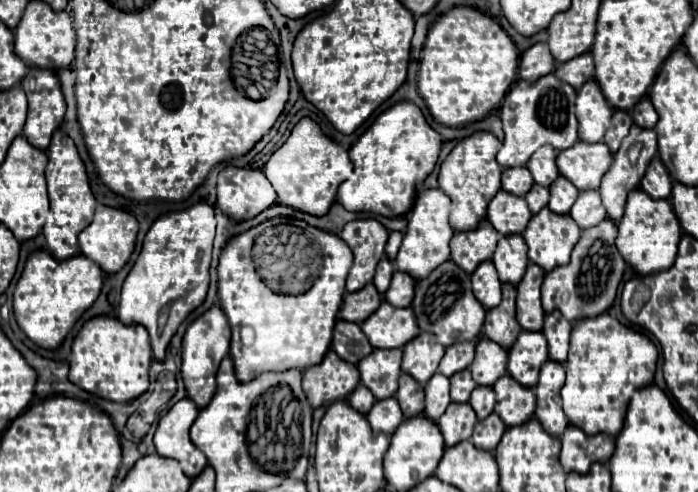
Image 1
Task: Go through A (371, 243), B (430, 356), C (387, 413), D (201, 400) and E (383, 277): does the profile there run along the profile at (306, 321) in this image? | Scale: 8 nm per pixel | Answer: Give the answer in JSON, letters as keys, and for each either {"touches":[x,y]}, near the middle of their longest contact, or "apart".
{"A":{"touches":[352,261]},"B":"apart","C":"apart","D":{"touches":[228,324]},"E":"apart"}

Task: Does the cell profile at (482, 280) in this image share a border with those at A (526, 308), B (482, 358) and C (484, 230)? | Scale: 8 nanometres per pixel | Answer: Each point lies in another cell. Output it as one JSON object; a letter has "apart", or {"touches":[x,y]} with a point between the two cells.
{"A":"apart","B":"apart","C":{"touches":[479,264]}}

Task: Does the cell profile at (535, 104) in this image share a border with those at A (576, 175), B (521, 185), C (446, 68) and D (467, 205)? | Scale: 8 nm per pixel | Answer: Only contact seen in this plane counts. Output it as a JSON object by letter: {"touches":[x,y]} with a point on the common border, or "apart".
{"A":{"touches":[569,146]},"B":{"touches":[514,166]},"C":{"touches":[506,93]},"D":{"touches":[496,155]}}

